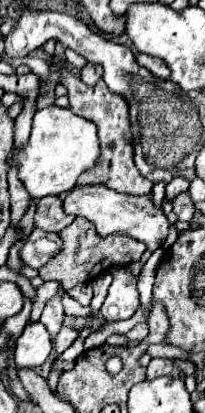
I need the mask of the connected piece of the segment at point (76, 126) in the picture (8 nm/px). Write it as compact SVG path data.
M49 105L35 113L29 143L17 153L19 179L35 199L45 195L61 195L75 187L81 173L93 169L93 165L99 161L99 155L101 145L97 125L93 125L89 119L77 117L71 109Z

